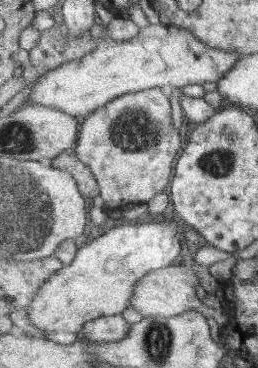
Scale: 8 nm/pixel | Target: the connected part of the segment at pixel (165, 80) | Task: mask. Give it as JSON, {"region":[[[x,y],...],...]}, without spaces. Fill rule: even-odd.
{"region":[[[151,24],[132,40],[119,42],[103,37],[98,47],[84,58],[73,60],[45,73],[34,84],[25,103],[55,107],[83,120],[127,93],[145,89],[219,82],[242,57],[202,42],[191,30],[177,26]]]}

